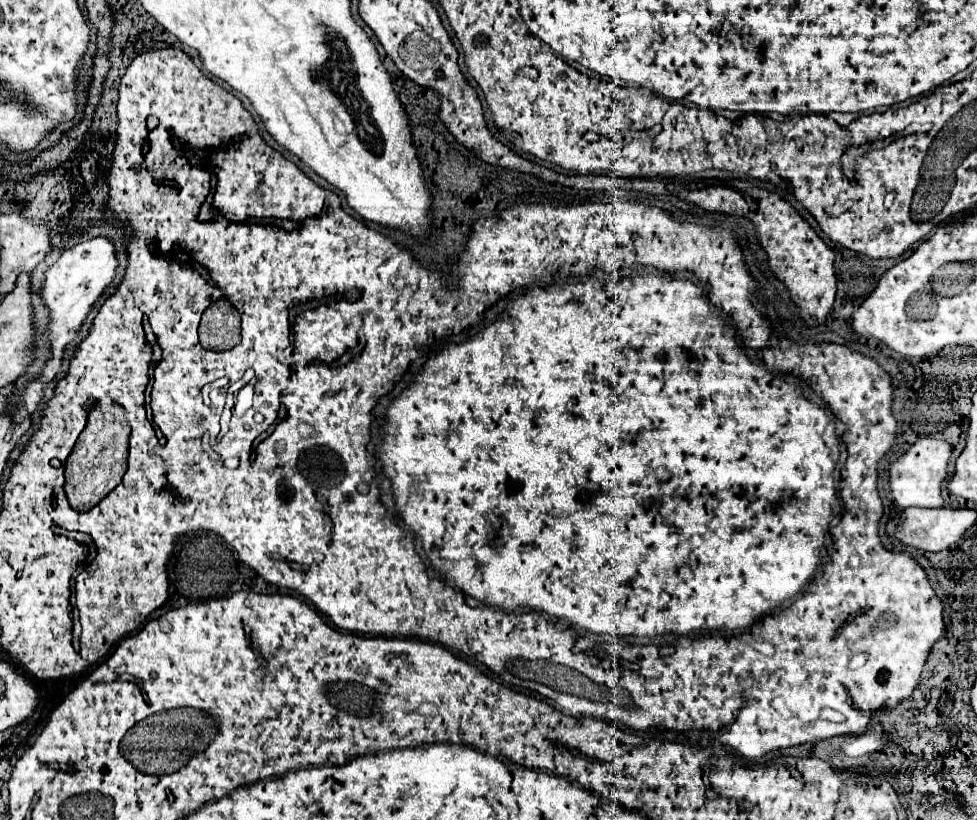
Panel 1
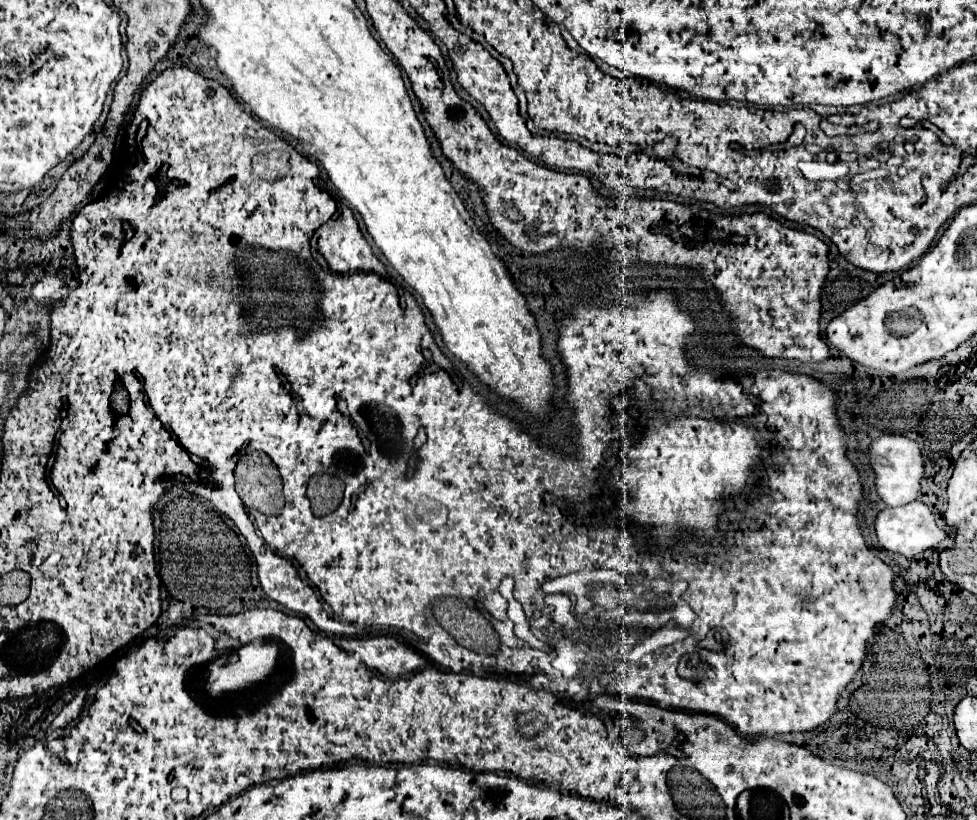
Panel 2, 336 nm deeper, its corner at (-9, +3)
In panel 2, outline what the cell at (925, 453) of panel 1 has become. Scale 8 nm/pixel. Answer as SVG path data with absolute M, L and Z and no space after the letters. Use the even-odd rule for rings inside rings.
M884 434L870 444L868 456L876 476L878 498L886 506L904 506L916 500L920 490L920 480L924 476L924 454L920 452L920 446L914 440L900 434Z

